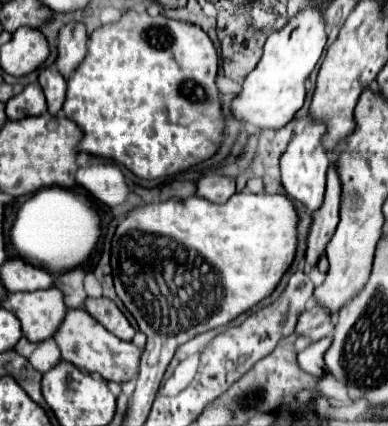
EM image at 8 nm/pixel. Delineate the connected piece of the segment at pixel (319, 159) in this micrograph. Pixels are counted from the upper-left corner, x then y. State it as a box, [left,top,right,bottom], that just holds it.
[280,119,330,211]

